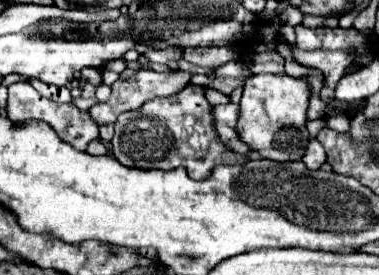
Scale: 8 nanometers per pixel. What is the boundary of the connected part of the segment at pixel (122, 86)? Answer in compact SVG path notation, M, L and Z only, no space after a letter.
M141 70L137 76L127 80L117 80L111 86L111 98L105 104L95 104L89 114L97 120L97 124L111 124L117 116L129 108L139 108L147 100L171 96L183 90L189 80L191 72L187 70L171 70L171 72L151 72Z

